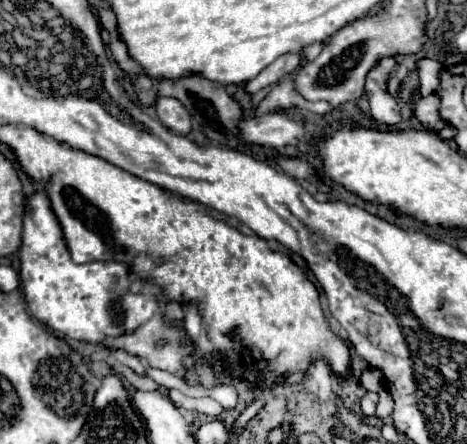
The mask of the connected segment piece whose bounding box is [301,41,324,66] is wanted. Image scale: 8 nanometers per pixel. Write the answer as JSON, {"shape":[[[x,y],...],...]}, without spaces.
{"shape":[[[318,41],[318,43],[312,43],[312,45],[308,45],[302,52],[302,61],[301,66],[305,65],[310,61],[310,59],[314,59],[316,55],[320,55],[320,51],[324,49],[324,43],[322,41]]]}

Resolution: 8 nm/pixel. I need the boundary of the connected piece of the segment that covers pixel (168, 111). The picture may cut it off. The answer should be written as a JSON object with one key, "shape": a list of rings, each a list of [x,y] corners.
{"shape":[[[158,97],[154,103],[156,115],[158,119],[174,133],[180,135],[188,135],[190,127],[192,127],[192,119],[190,113],[186,111],[186,107],[180,101],[174,101],[170,97]]]}

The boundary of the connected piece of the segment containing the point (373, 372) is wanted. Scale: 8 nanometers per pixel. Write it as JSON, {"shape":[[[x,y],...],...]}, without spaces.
{"shape":[[[368,368],[362,373],[361,384],[367,391],[377,392],[384,386],[382,373],[376,368]]]}

